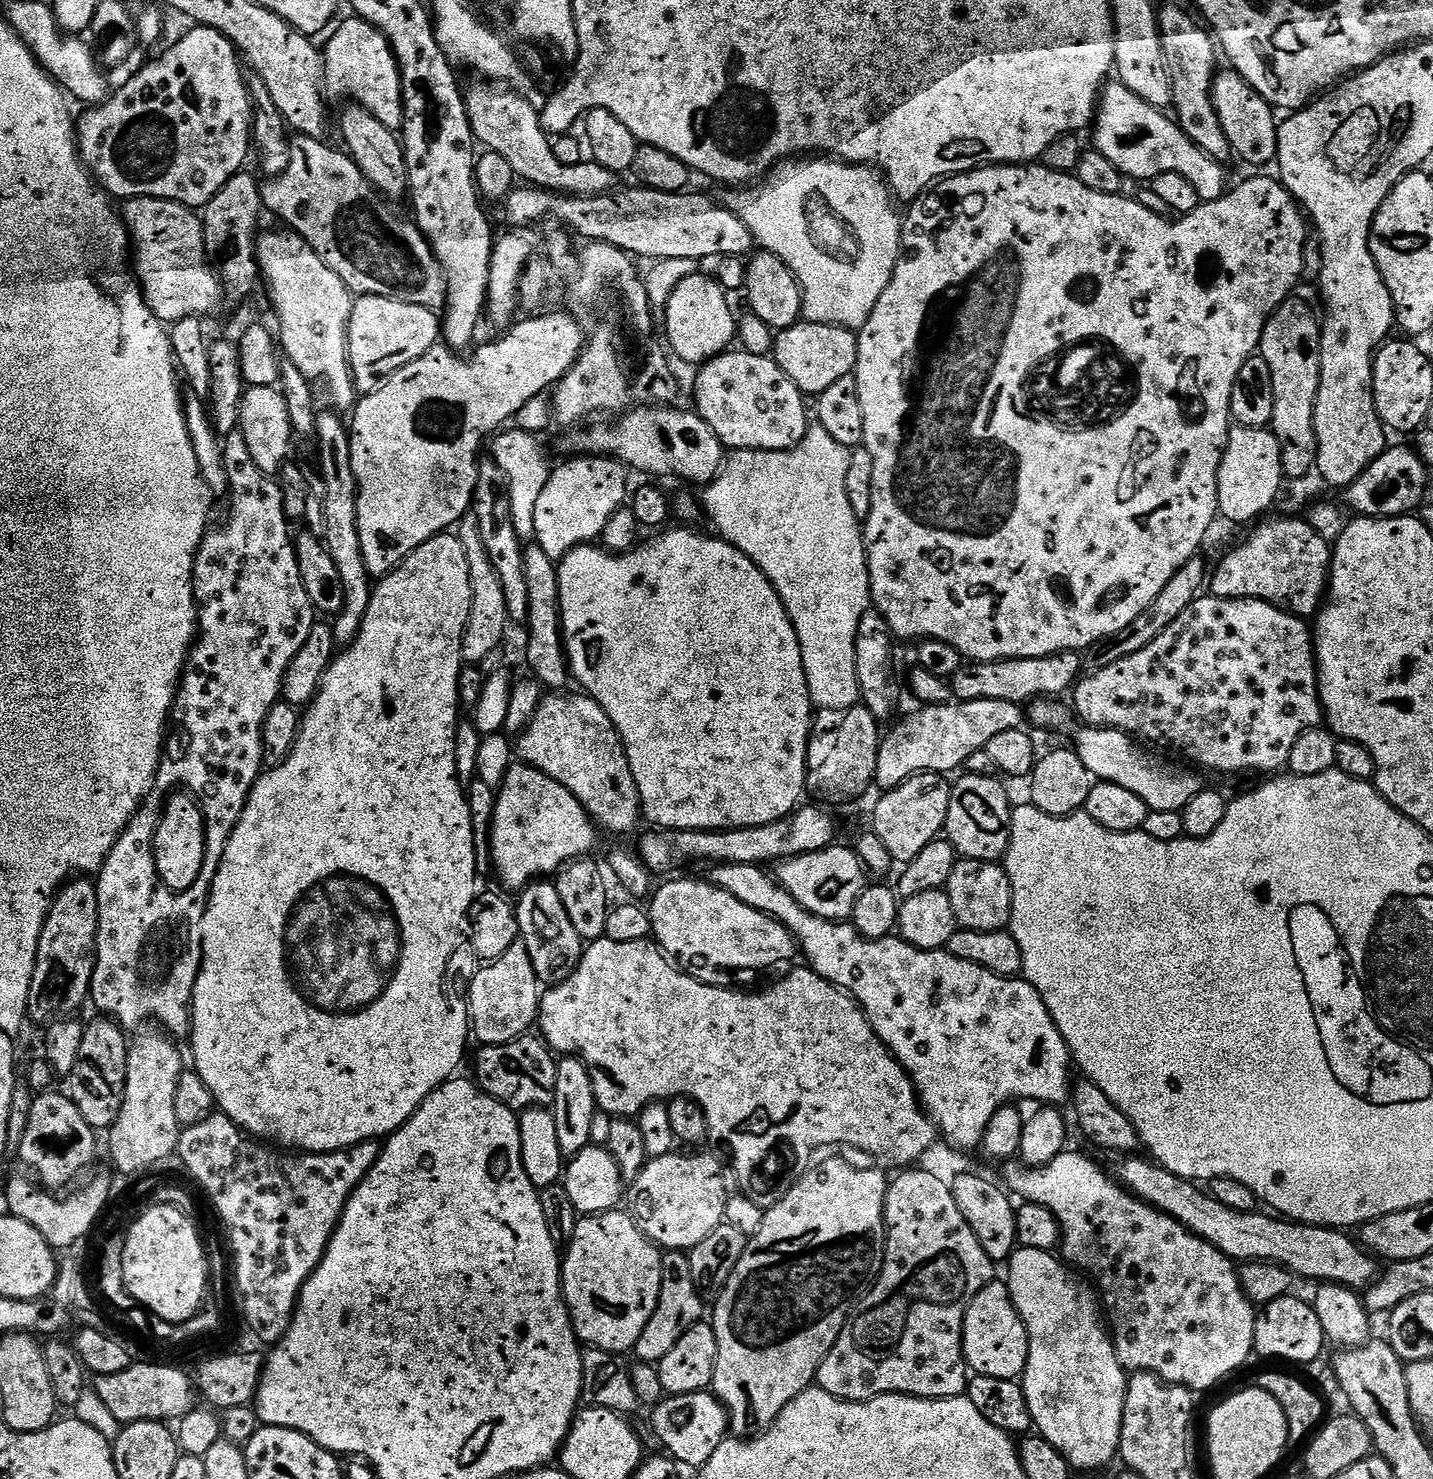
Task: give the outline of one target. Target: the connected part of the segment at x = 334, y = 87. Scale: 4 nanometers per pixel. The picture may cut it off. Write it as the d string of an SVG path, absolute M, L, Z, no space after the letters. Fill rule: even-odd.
M351 18L328 40L328 49L323 49L324 74L327 87L336 96L348 92L348 100L363 104L379 120L385 122L403 121L404 99L400 85L400 67L392 52L390 42L373 24L362 19Z

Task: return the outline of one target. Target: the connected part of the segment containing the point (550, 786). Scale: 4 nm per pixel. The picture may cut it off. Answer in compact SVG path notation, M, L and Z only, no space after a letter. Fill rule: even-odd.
M513 763L495 795L490 864L508 888L523 890L541 878L551 877L565 864L587 857L596 844L598 829L582 802L566 786L528 764Z

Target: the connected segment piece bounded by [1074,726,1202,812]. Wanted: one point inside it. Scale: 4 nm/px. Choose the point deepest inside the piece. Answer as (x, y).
(1110, 755)

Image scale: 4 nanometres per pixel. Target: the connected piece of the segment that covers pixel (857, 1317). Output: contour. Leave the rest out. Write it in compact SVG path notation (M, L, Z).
M904 1170L896 1174L896 1177L894 1175L891 1177L884 1203L884 1231L886 1233L884 1237L884 1265L872 1287L861 1295L856 1307L852 1310L852 1315L844 1324L842 1334L838 1334L830 1354L826 1354L826 1358L816 1372L815 1383L822 1390L826 1390L826 1394L834 1394L834 1398L839 1400L873 1400L876 1396L885 1396L891 1392L897 1392L903 1396L921 1396L923 1400L945 1400L965 1395L968 1390L970 1369L964 1357L964 1315L972 1299L987 1284L992 1283L994 1261L988 1257L986 1250L982 1250L982 1242L978 1242L978 1238L974 1238L974 1230L970 1230L966 1218L962 1218L962 1210L958 1210L958 1202L954 1202L954 1194L949 1181L935 1176L932 1172L912 1171L916 1170Z

